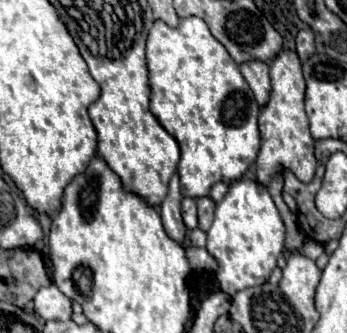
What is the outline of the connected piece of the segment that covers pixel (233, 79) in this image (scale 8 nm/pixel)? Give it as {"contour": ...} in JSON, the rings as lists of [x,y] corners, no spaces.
{"contour":[[[190,16],[176,28],[156,20],[146,44],[150,112],[176,138],[180,146],[182,196],[208,196],[216,182],[240,180],[260,150],[258,104],[238,64],[226,48],[210,34],[204,20]]]}

